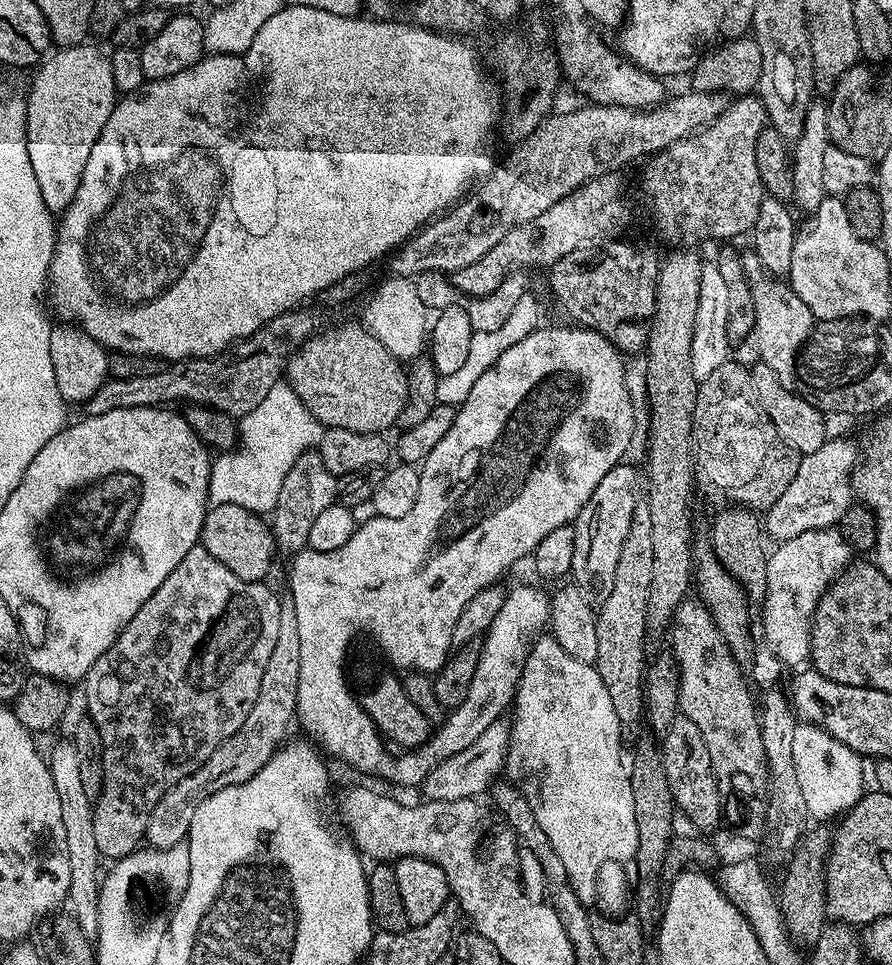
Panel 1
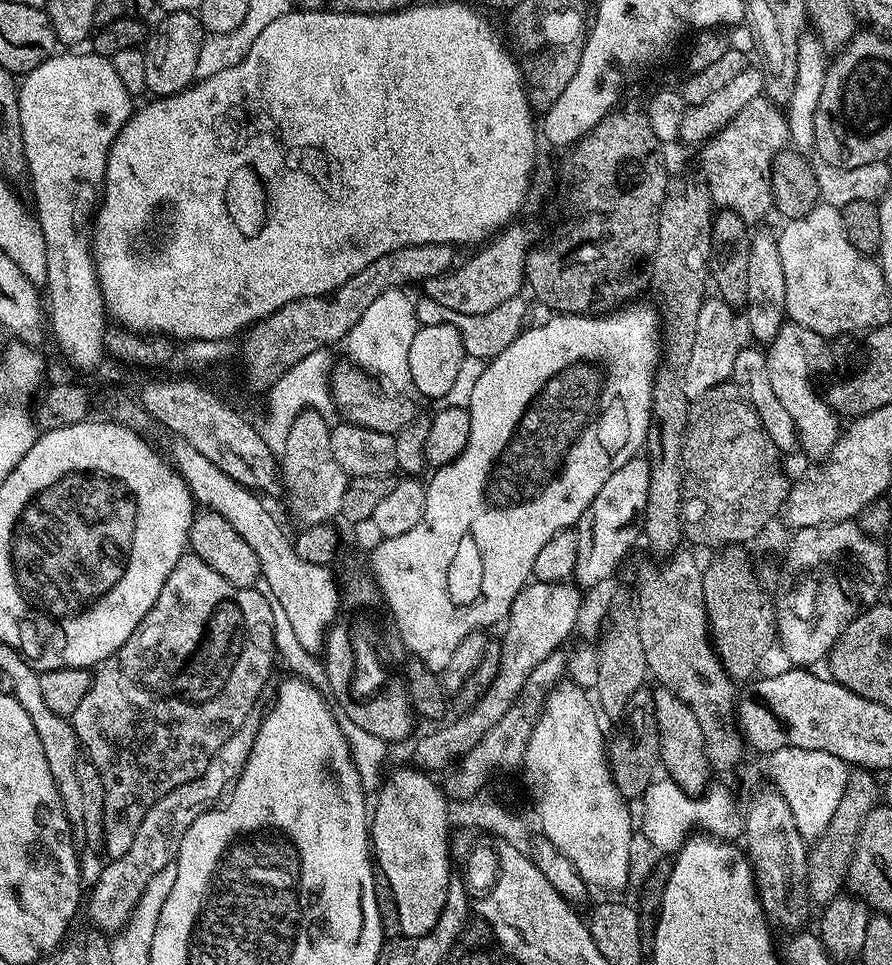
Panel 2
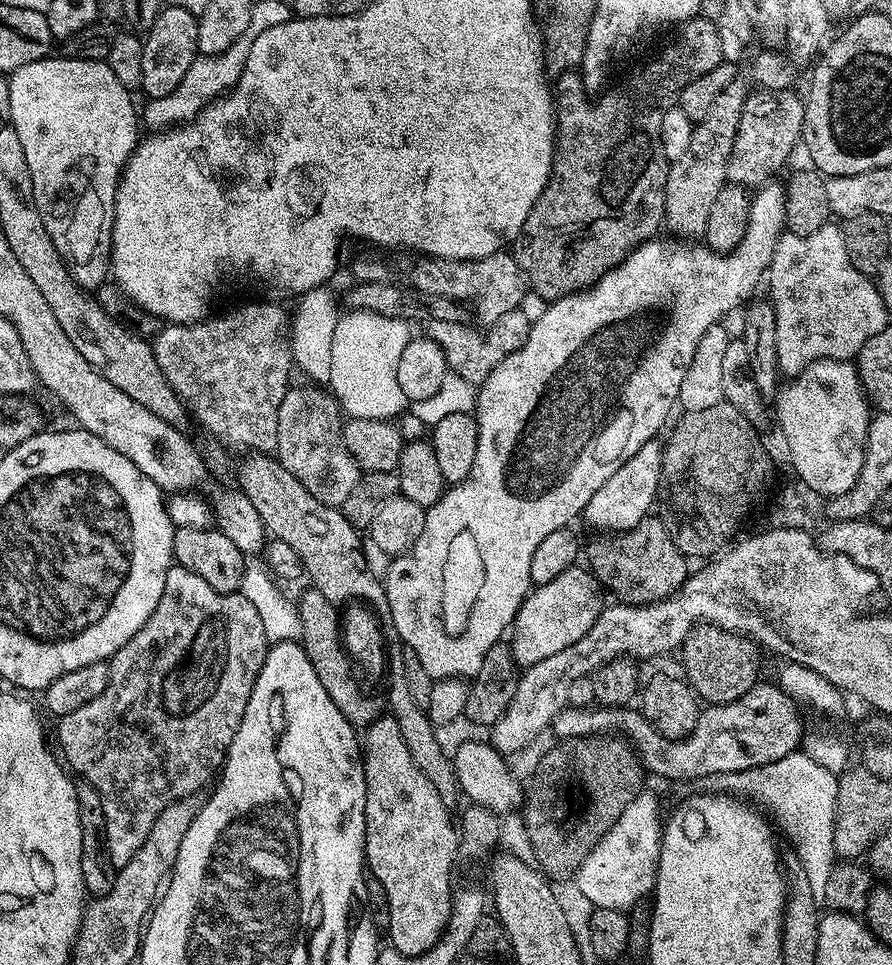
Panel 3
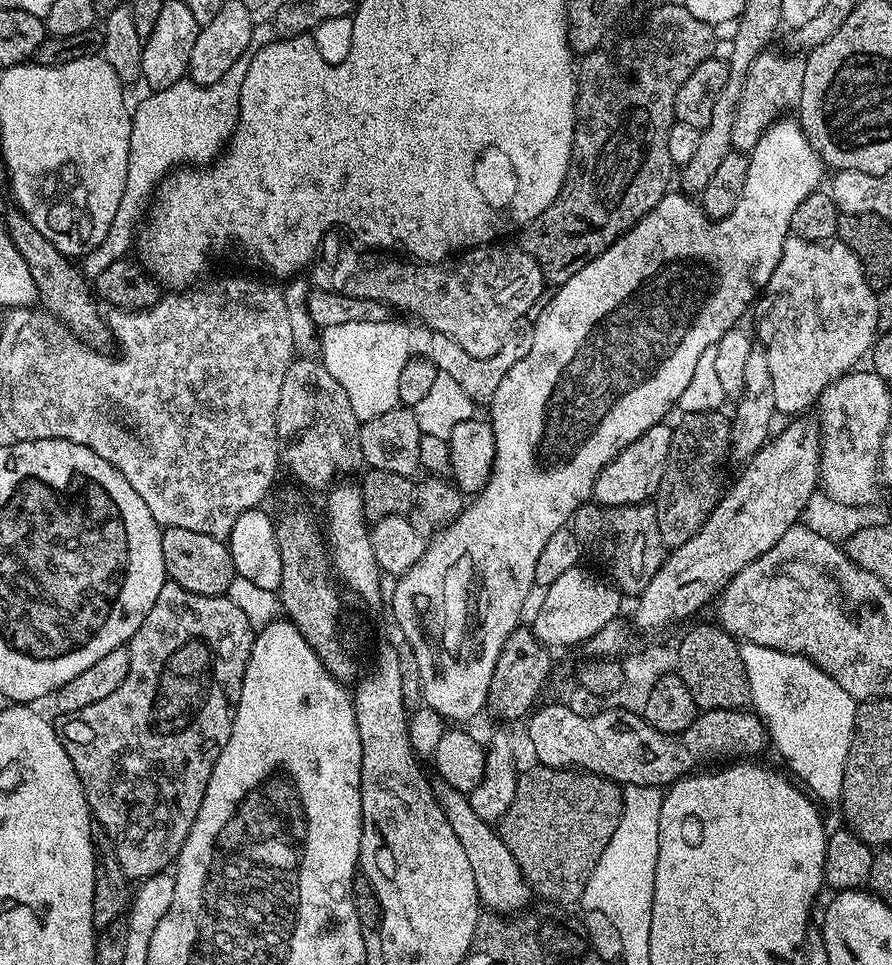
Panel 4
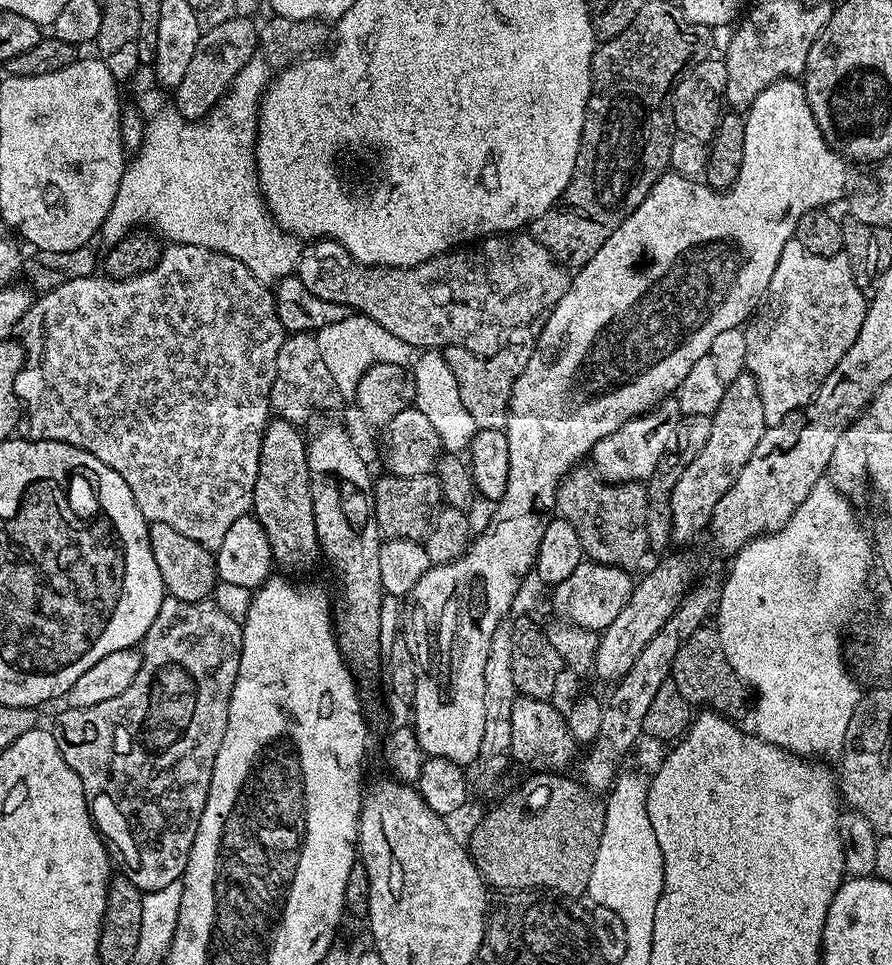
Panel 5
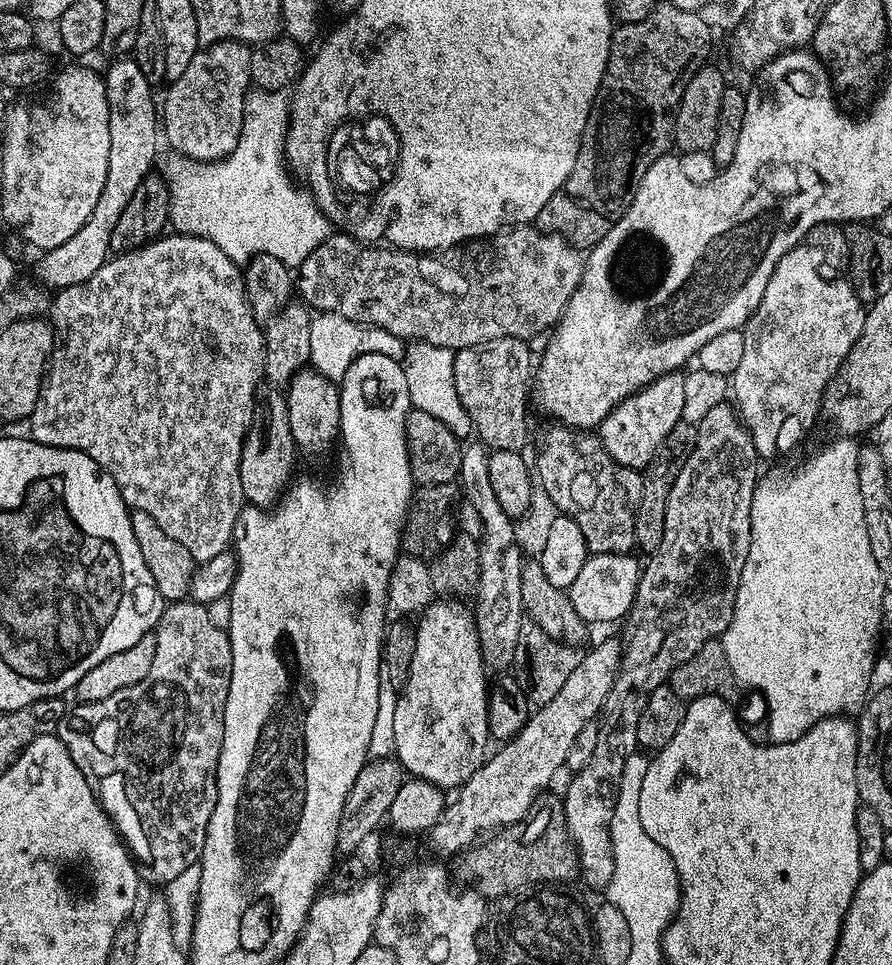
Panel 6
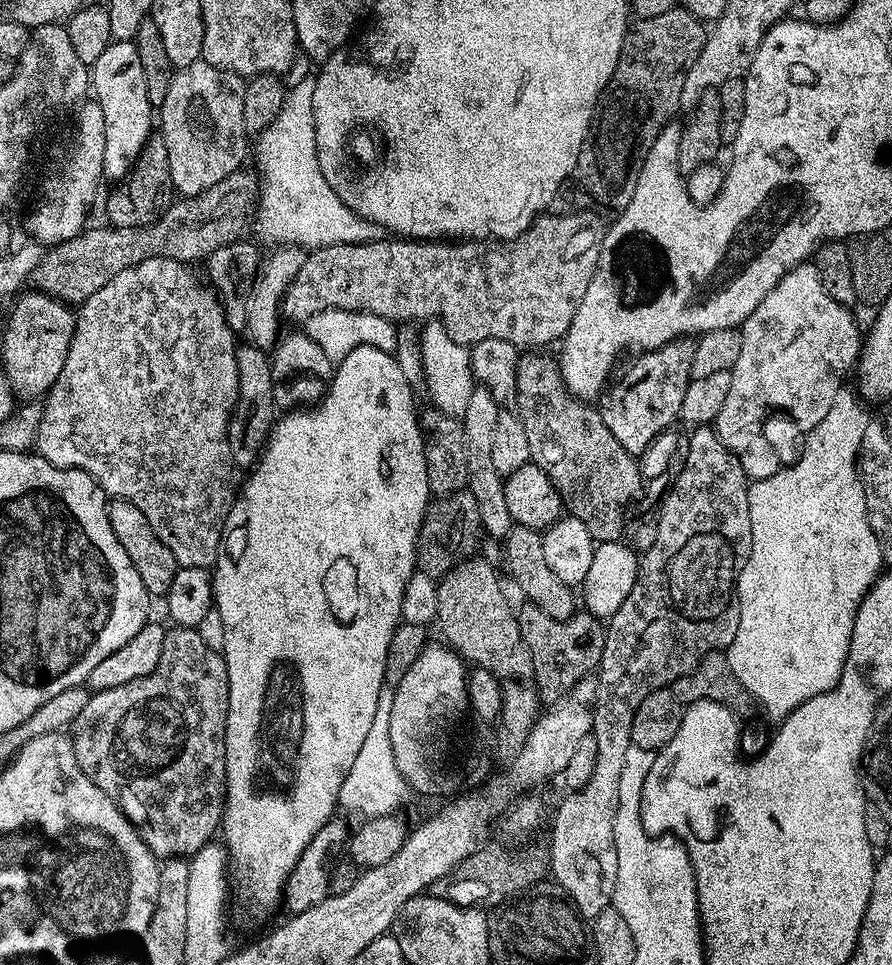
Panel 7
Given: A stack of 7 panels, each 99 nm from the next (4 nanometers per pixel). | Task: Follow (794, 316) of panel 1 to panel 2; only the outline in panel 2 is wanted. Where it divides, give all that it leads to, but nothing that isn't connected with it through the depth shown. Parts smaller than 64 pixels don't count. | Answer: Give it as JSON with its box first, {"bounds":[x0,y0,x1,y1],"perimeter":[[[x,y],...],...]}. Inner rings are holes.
{"bounds":[766,322,842,458],"perimeter":[[[785,322],[766,348],[770,386],[774,386],[774,394],[778,394],[778,402],[782,402],[790,418],[794,418],[802,452],[804,448],[806,455],[820,456],[816,458],[827,457],[842,431],[841,417],[828,405],[827,399],[822,398],[821,393],[820,396],[816,393],[816,388],[812,385],[812,375],[815,372],[826,371],[832,364],[832,356],[828,353],[828,343],[825,337],[806,326],[795,322]]]}

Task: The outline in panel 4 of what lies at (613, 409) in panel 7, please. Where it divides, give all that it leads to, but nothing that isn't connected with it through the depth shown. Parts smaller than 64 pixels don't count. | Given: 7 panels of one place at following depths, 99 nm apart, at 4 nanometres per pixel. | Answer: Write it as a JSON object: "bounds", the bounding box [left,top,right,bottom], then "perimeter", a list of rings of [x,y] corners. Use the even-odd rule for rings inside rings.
{"bounds":[592,422,672,508],"perimeter":[[[661,422],[650,426],[642,438],[634,438],[630,446],[619,452],[611,462],[598,474],[594,482],[592,500],[605,504],[608,508],[617,508],[627,504],[643,504],[651,501],[662,482],[662,474],[668,465],[672,428]]]}

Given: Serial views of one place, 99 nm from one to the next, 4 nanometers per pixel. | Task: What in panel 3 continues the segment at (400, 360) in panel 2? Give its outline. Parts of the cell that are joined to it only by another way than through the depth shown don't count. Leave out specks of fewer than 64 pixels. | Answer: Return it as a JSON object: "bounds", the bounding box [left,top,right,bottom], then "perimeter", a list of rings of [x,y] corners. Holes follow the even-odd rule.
{"bounds":[326,310,410,420],"perimeter":[[[348,310],[339,317],[326,384],[345,417],[392,420],[405,411],[406,397],[402,386],[398,386],[398,362],[410,339],[408,328],[409,321],[386,318],[377,312]]]}

